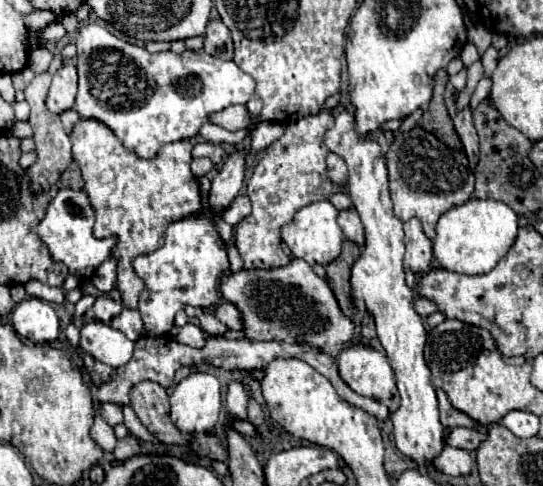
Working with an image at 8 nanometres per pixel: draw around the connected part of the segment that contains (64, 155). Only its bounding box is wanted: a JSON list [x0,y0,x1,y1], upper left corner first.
[24,72,72,194]

